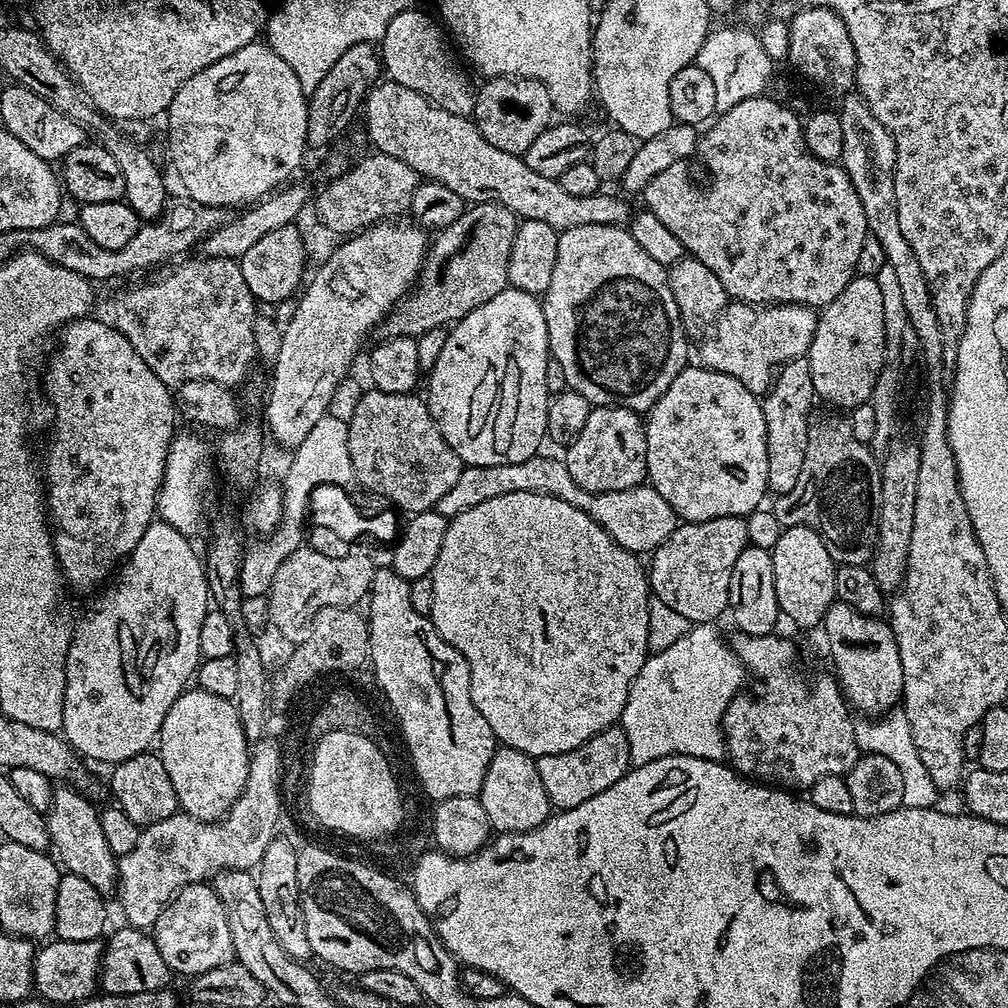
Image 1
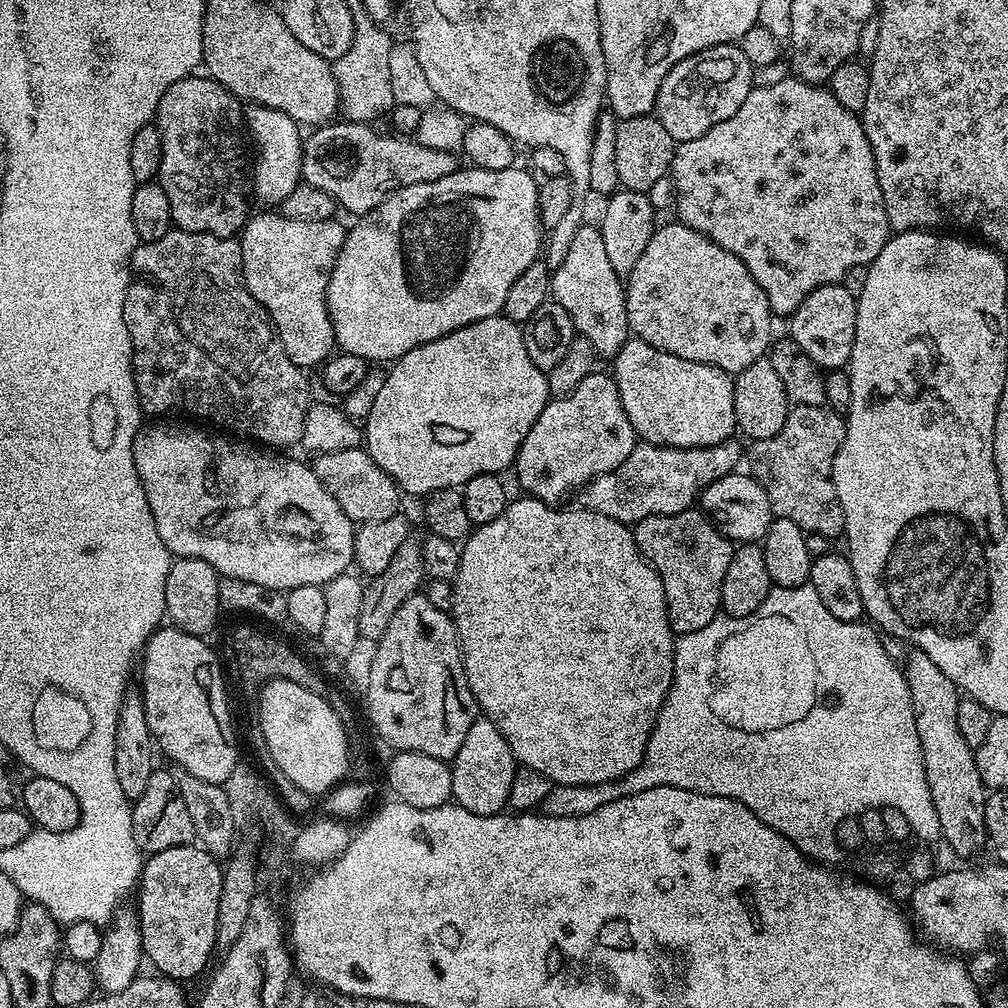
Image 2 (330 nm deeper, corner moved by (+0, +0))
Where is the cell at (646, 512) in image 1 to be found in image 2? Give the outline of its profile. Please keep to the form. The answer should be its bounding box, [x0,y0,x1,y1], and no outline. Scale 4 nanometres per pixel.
[575,439,742,526]

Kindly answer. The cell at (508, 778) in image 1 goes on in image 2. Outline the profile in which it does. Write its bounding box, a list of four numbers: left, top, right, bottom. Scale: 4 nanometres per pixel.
[450,718,518,816]

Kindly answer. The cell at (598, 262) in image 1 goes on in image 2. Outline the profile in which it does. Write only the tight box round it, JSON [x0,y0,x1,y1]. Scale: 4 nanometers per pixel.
[550,226,630,358]

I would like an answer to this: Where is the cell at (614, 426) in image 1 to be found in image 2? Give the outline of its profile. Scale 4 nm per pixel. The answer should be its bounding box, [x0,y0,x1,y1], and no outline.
[514,370,638,506]

